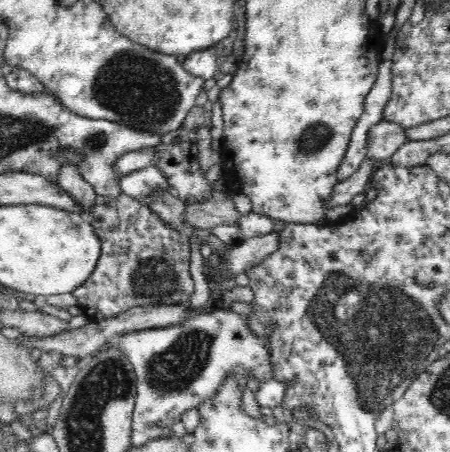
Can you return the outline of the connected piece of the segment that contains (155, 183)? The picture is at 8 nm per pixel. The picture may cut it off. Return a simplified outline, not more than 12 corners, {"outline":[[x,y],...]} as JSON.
{"outline":[[155,167],[120,179],[121,193],[147,204],[154,190],[168,190]]}

